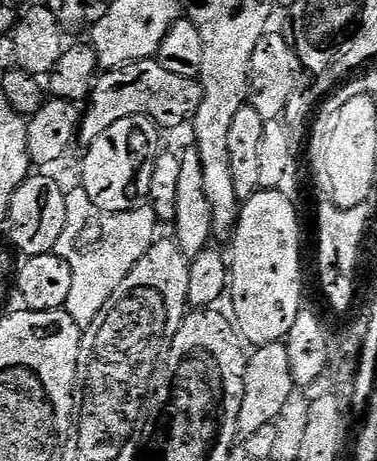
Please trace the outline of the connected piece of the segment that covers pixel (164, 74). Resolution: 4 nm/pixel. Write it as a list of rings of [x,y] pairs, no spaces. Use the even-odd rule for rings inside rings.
[[[158,59],[131,61],[129,65],[101,72],[82,109],[79,144],[84,147],[92,145],[102,131],[118,123],[118,119],[130,119],[130,115],[145,113],[165,130],[176,129],[183,121],[184,124],[191,122],[203,98],[204,92],[197,78],[174,75],[174,71],[166,71]]]

